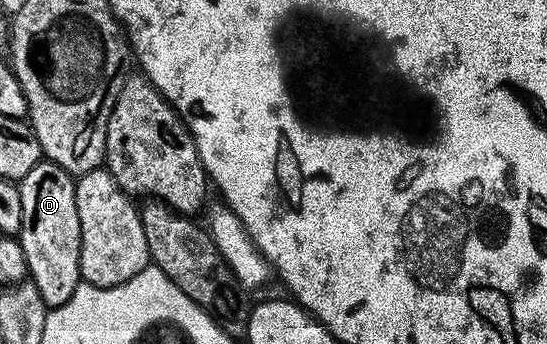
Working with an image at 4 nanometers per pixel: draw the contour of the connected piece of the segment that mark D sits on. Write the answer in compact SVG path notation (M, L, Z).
M43 161L20 181L24 221L20 236L28 257L29 282L40 289L47 308L64 305L80 285L80 213L76 213L76 179L60 165Z

